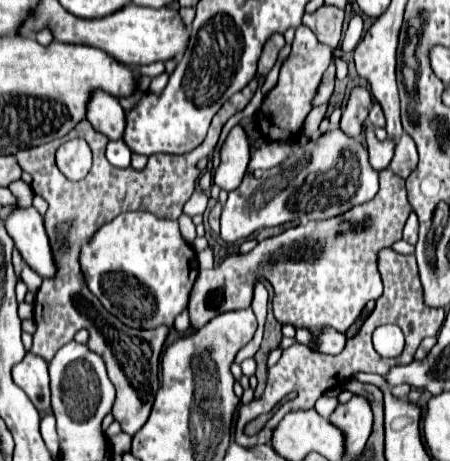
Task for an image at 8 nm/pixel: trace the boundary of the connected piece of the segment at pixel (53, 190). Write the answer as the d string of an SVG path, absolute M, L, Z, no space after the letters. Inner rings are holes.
M276 34L272 36L264 50L262 56L258 60L258 72L252 80L252 84L248 84L248 88L242 88L240 92L236 92L236 96L232 96L232 100L228 100L220 112L216 112L216 116L212 118L208 136L204 138L204 142L182 156L172 156L172 154L154 154L148 160L148 166L144 170L134 170L134 168L116 168L112 166L106 156L104 156L104 148L108 144L108 138L100 132L96 132L92 128L92 124L88 124L88 120L80 122L68 136L52 140L48 144L36 146L36 148L28 148L28 150L20 150L16 154L18 164L24 168L24 172L32 174L34 182L32 182L32 190L36 194L40 194L46 202L48 202L48 212L44 216L44 224L46 224L46 232L54 250L54 258L58 264L58 274L54 280L44 280L38 294L36 294L36 304L34 304L34 322L36 322L36 332L34 332L34 342L30 352L42 356L46 362L56 356L56 352L68 344L74 334L82 328L86 328L90 332L90 342L88 348L98 352L108 368L108 376L116 388L116 402L112 408L114 418L120 422L122 430L130 436L134 436L148 420L156 390L160 386L158 382L158 364L160 364L160 352L162 352L162 344L166 340L168 328L160 326L160 328L152 328L152 330L136 330L136 328L126 328L126 326L114 326L114 318L110 316L110 312L98 302L98 298L86 288L84 276L80 272L78 266L78 254L80 254L80 246L104 224L114 220L118 214L122 212L152 212L154 216L166 218L166 220L178 220L178 216L182 214L182 206L184 202L188 202L188 198L192 196L194 188L196 188L196 180L200 176L200 170L196 168L196 162L202 156L208 156L218 138L220 138L220 130L222 126L228 122L228 118L232 118L234 114L238 114L240 110L246 108L246 104L250 102L250 98L254 96L254 92L258 90L258 80L264 78L272 66L278 60L278 52L284 48L284 36ZM70 138L84 138L94 154L94 164L90 174L84 180L78 182L70 182L64 174L58 172L56 162L54 162L54 154L58 150L58 146Z

